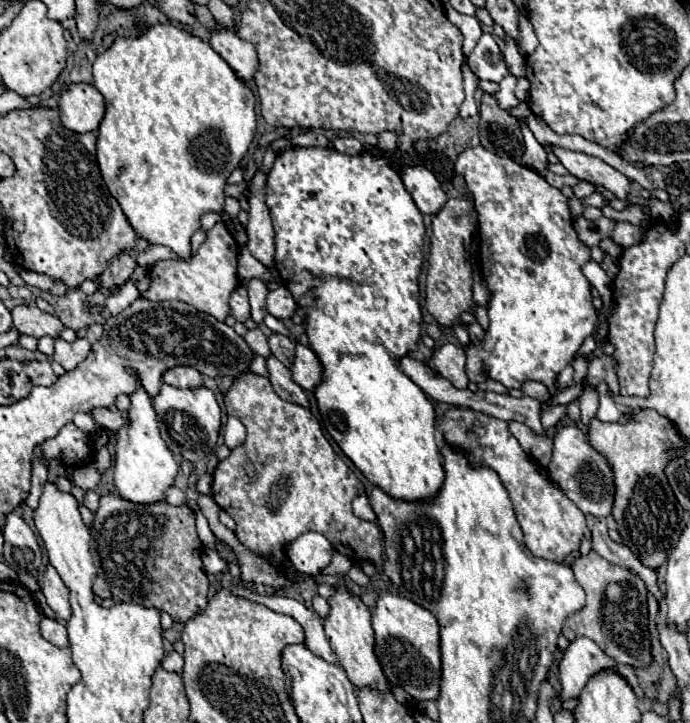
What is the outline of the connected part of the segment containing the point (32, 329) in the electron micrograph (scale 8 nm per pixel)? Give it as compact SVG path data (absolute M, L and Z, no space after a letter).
M17 306L13 308L11 314L13 314L13 328L19 334L33 336L37 340L43 336L57 340L65 327L59 318L41 312L37 306Z

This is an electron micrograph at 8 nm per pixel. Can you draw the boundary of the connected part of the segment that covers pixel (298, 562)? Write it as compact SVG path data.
M305 532L289 546L289 560L301 574L317 576L325 566L331 564L333 546L319 532Z

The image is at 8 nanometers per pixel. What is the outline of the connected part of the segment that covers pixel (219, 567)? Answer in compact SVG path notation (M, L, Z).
M205 550L201 560L203 560L203 568L207 574L221 574L225 568L225 562L217 556L215 550Z

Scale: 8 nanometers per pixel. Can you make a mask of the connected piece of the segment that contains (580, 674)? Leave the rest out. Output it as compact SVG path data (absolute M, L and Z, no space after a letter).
M577 638L565 650L561 666L559 666L561 702L579 696L579 692L585 688L587 680L601 670L613 670L619 676L623 676L627 680L627 684L635 690L637 698L645 700L645 694L639 686L639 680L637 680L633 668L619 664L613 658L609 658L593 640Z

